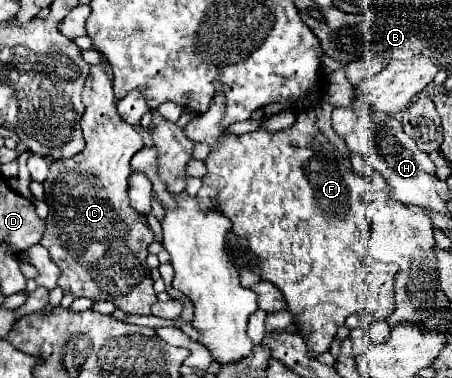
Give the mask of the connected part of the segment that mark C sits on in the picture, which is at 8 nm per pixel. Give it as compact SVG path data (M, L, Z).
M103 56L103 62L101 64L95 64L95 66L91 66L91 70L89 70L89 76L87 76L87 82L85 82L85 88L83 88L83 106L85 106L85 114L83 114L83 120L81 120L81 128L83 128L83 138L85 138L85 150L83 152L79 152L79 154L75 154L75 156L71 156L71 158L67 158L67 160L53 160L51 162L51 176L45 180L45 202L47 202L47 206L49 206L49 214L47 214L47 228L45 228L45 234L43 234L43 240L41 240L41 244L49 250L49 254L51 254L51 258L53 258L53 262L59 266L59 270L61 270L61 278L59 278L59 286L63 288L63 292L71 292L73 296L87 296L87 298L91 298L91 300L111 300L119 310L123 310L123 312L129 312L129 314L141 314L141 316L149 316L151 314L151 306L153 304L157 304L157 292L153 290L153 280L151 280L151 268L147 266L147 262L145 262L145 258L147 258L147 246L155 240L155 236L153 236L153 232L151 232L151 228L149 228L149 224L145 222L145 218L139 214L139 212L135 212L133 208L131 208L131 204L129 204L129 176L131 176L131 164L129 164L129 160L131 160L131 156L135 154L135 152L139 152L141 148L143 148L143 138L141 138L141 134L135 130L135 126L131 126L131 124L125 124L125 120L121 120L121 116L119 116L119 112L117 112L117 102L119 102L119 98L115 96L115 92L113 92L113 80L109 78L109 72L107 72L107 64L109 64L109 60L107 60L107 56Z

